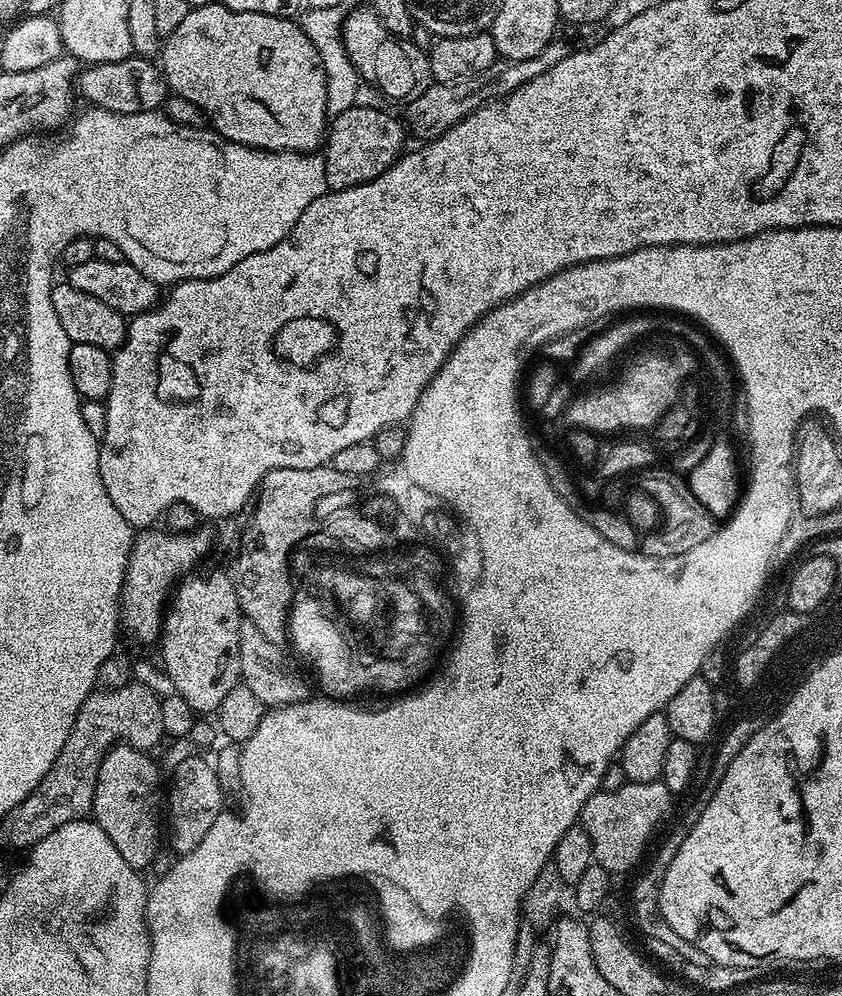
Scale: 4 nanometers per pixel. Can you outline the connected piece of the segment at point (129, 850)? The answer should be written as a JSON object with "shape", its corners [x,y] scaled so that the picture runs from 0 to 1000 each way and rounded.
{"shape":[[[154,747],[134,748],[121,761],[108,811],[108,818],[126,841],[135,845],[140,857],[163,873],[179,872],[192,850],[190,771],[178,760],[175,754],[166,754]]]}

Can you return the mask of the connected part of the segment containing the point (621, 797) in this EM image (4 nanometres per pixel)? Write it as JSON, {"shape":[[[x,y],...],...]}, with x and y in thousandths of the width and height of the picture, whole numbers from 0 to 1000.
{"shape":[[[784,783],[757,787],[742,785],[734,793],[714,793],[704,797],[689,814],[691,829],[696,837],[701,837],[704,864],[714,867],[724,878],[748,874],[759,865],[774,834],[792,817],[798,803],[799,796]]]}

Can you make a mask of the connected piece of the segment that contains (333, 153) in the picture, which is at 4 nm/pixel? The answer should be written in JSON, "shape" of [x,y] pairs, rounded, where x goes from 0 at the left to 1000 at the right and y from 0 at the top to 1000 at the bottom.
{"shape":[[[424,102],[416,110],[406,110],[406,114],[393,117],[387,148],[382,153],[387,163],[387,183],[393,192],[405,193],[407,189],[439,183],[475,160],[481,152],[482,124],[474,115],[470,116],[451,108],[436,108],[432,102]]]}

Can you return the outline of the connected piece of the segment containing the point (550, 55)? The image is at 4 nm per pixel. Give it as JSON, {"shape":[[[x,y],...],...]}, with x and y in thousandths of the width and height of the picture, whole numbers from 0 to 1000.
{"shape":[[[657,38],[647,48],[639,50],[639,54],[634,54],[634,58],[624,60],[591,58],[562,80],[545,80],[533,84],[514,82],[500,96],[493,96],[490,100],[483,101],[481,108],[485,109],[477,112],[479,119],[488,134],[490,131],[494,136],[500,137],[500,142],[518,141],[526,133],[549,122],[558,113],[567,112],[574,104],[583,104],[586,100],[597,100],[610,90],[625,86],[625,82],[639,78],[639,74],[648,74],[648,70],[663,66],[663,62],[667,62],[667,58],[672,58],[676,51],[676,45],[670,45],[665,38]]]}

